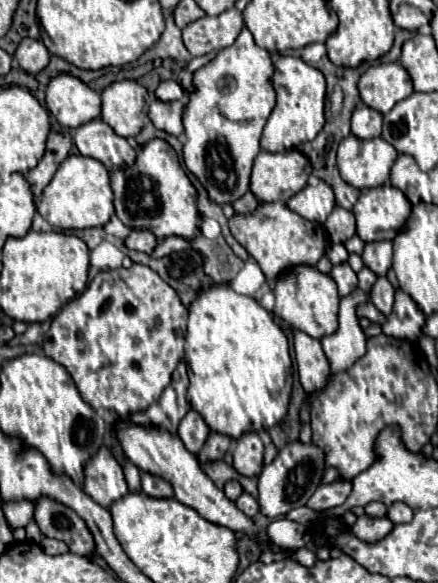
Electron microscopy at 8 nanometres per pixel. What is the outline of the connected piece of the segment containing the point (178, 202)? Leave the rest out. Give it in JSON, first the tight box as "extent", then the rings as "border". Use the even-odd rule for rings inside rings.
{"extent":[111,139,197,241],"border":[[[153,139],[139,149],[133,167],[111,173],[115,215],[131,229],[147,229],[159,241],[165,237],[191,239],[197,229],[197,191],[179,165],[177,153],[163,139]]]}

